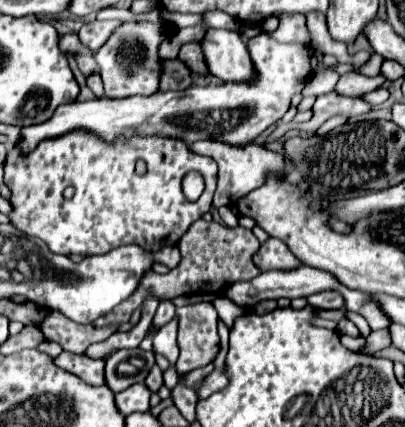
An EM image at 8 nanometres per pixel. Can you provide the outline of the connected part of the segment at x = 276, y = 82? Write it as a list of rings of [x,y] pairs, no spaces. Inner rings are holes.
[[[266,32],[248,42],[248,50],[258,74],[256,82],[222,86],[190,86],[180,92],[156,92],[152,96],[128,96],[128,98],[94,98],[88,102],[70,102],[56,108],[54,116],[44,124],[22,128],[22,150],[30,152],[44,138],[56,138],[64,132],[82,128],[92,130],[102,140],[114,140],[116,136],[132,134],[160,134],[180,138],[184,142],[196,140],[220,140],[234,146],[252,142],[262,130],[280,120],[290,108],[294,94],[302,92],[300,78],[310,76],[310,60],[306,48],[298,44],[278,44]]]

